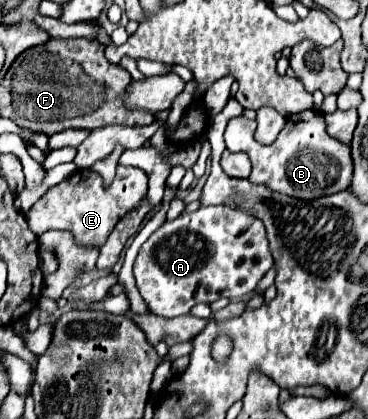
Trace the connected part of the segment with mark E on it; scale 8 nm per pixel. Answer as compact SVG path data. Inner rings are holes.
M118 167L116 179L108 189L102 187L100 175L91 169L76 171L75 175L50 187L36 203L34 209L26 213L28 225L36 235L50 229L60 229L72 233L82 247L102 247L112 233L114 225L132 209L136 209L148 193L148 175L138 167Z

